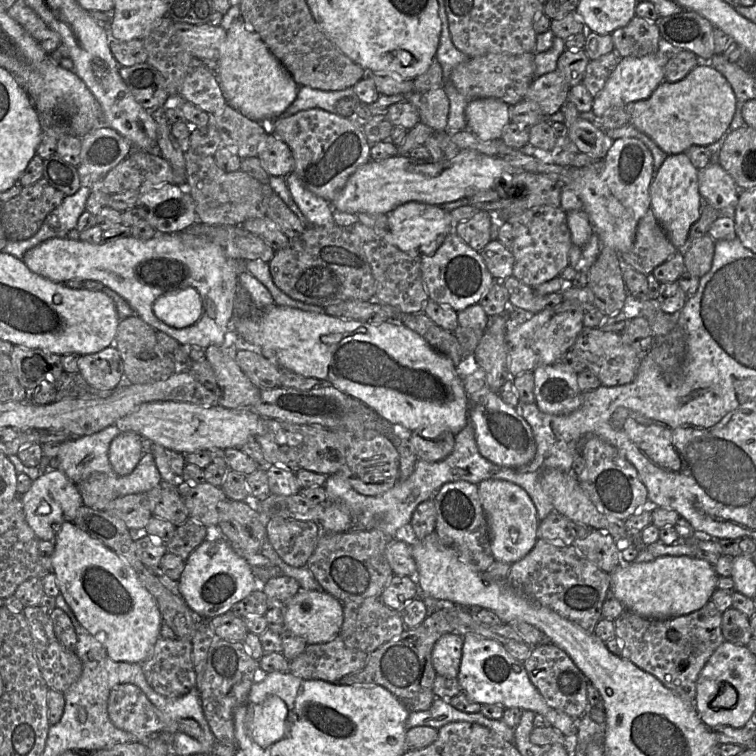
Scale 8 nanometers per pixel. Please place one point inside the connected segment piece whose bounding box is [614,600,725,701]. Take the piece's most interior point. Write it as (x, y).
(675, 650)

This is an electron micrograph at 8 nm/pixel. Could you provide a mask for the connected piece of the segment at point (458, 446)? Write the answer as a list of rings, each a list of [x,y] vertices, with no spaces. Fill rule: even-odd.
[[[468,415],[466,426],[455,436],[455,445],[449,456],[437,462],[418,459],[413,473],[406,480],[397,481],[386,492],[377,496],[360,494],[338,472],[327,476],[324,488],[326,501],[342,501],[347,505],[352,518],[351,530],[368,530],[364,525],[367,525],[375,515],[381,515],[382,520],[377,528],[395,539],[397,531],[410,523],[416,507],[423,501],[434,499],[437,491],[444,484],[467,481],[478,485],[481,481],[489,479],[508,481],[507,477],[517,477],[517,471],[522,469],[498,466],[480,454],[475,439],[475,429]]]

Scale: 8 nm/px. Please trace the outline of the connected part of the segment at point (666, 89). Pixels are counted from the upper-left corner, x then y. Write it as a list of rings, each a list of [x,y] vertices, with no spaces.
[[[710,62],[700,63],[680,81],[663,81],[645,100],[629,103],[629,123],[649,136],[666,154],[685,153],[692,145],[717,142],[729,128],[736,110],[736,97],[728,80]]]

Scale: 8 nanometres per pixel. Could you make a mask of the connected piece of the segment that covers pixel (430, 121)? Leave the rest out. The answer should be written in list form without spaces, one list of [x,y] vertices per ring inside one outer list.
[[[443,87],[424,93],[412,92],[406,100],[417,108],[421,123],[434,131],[446,131],[450,103]]]

